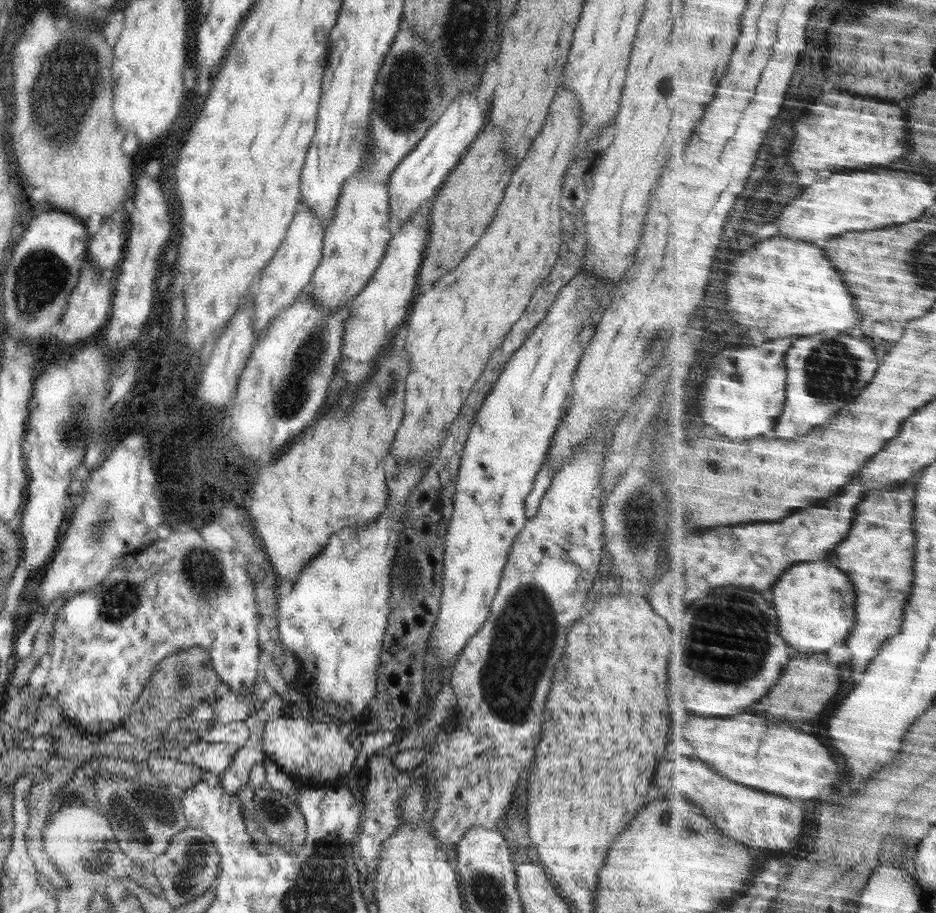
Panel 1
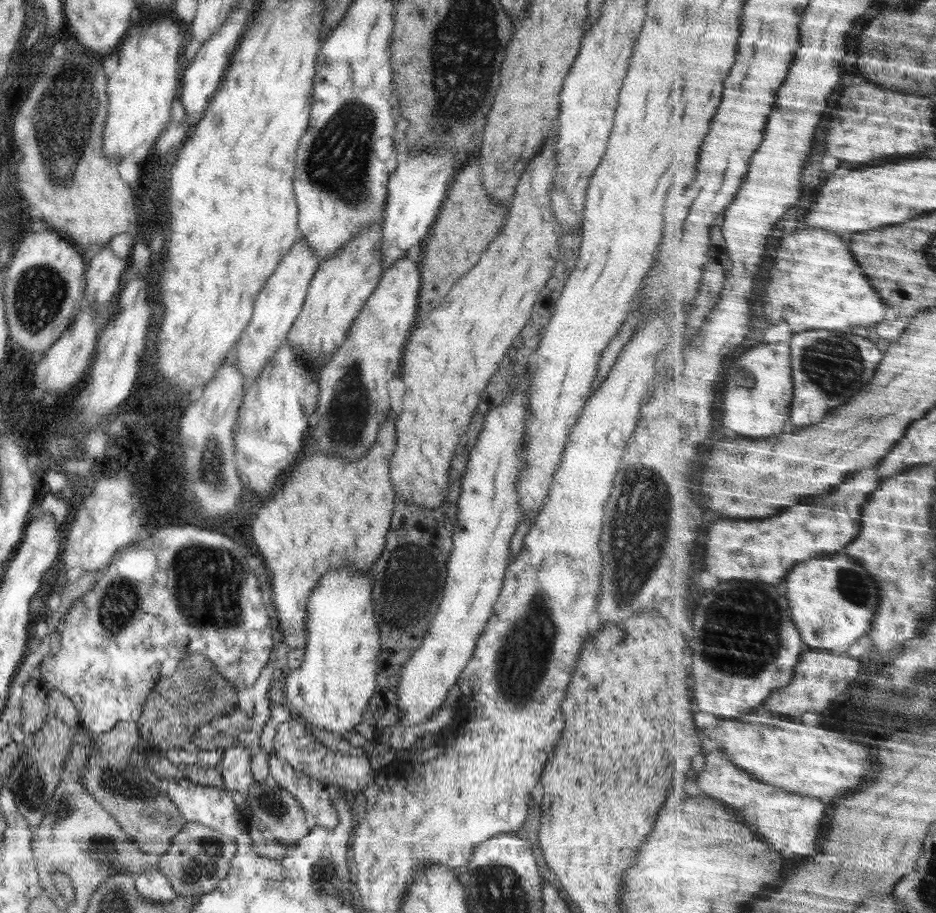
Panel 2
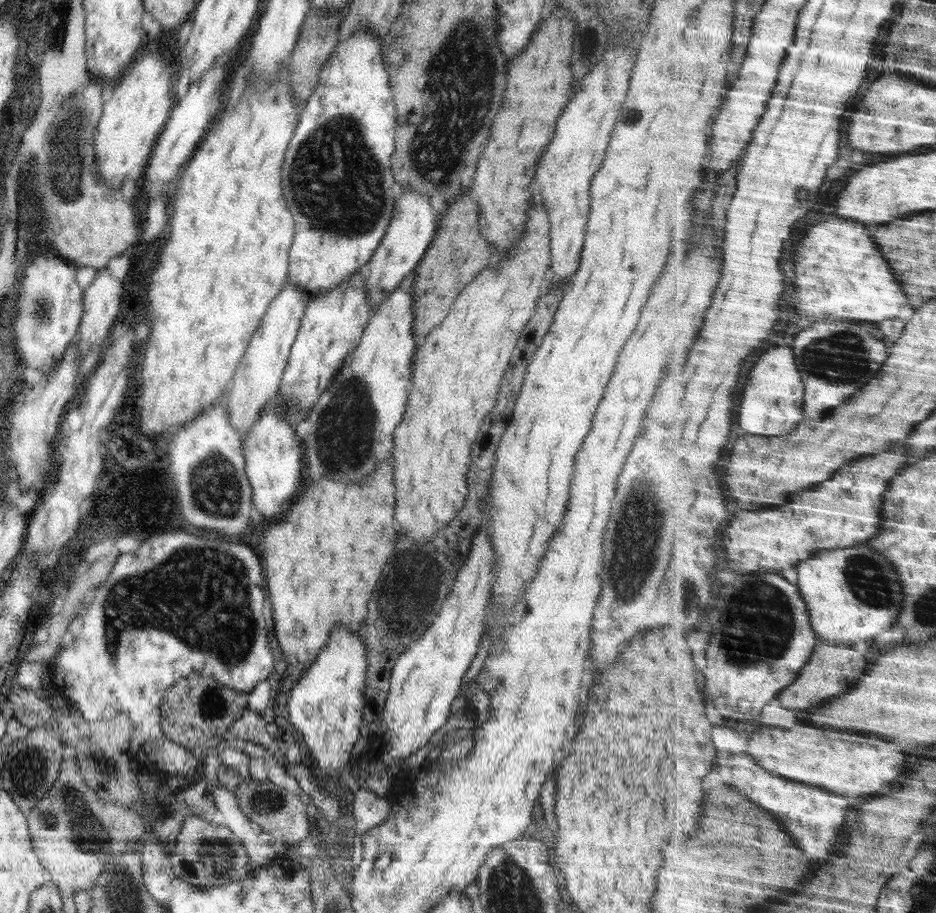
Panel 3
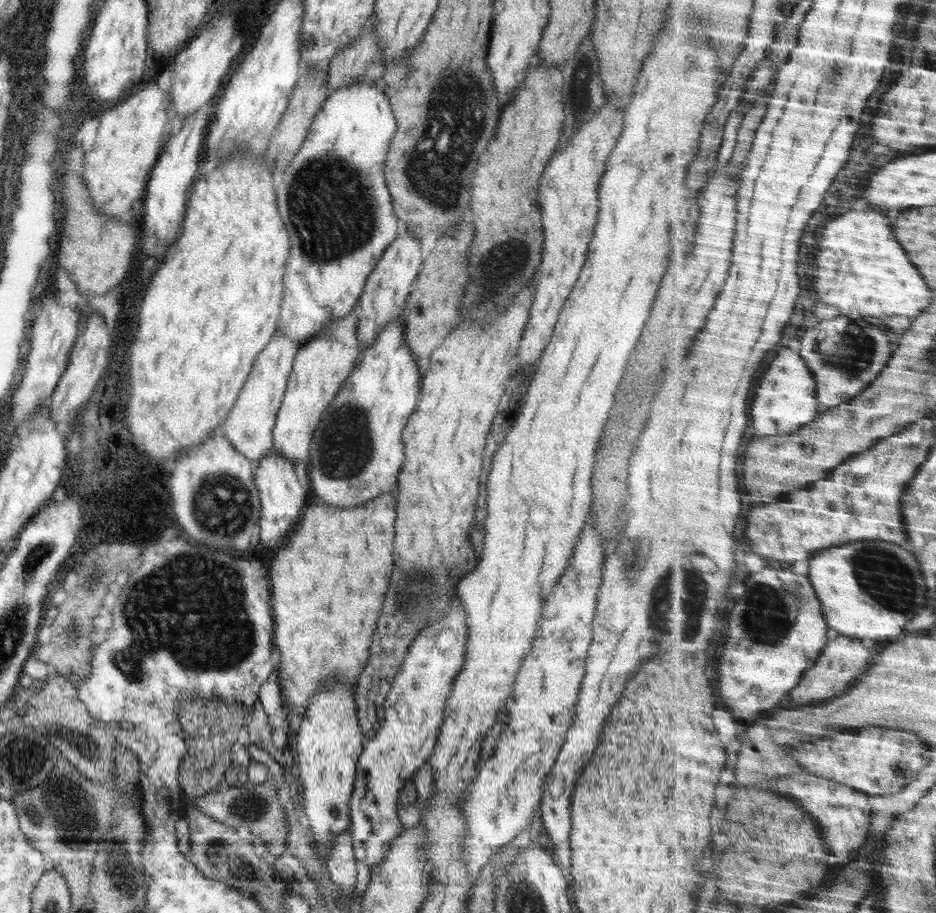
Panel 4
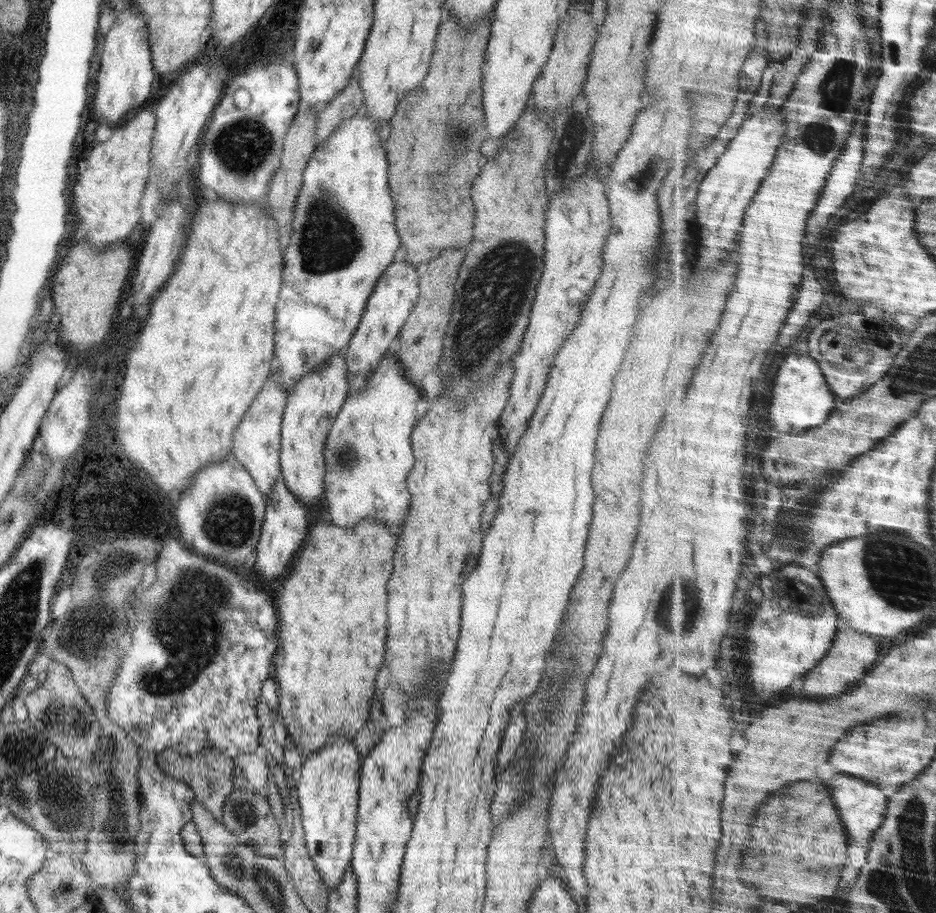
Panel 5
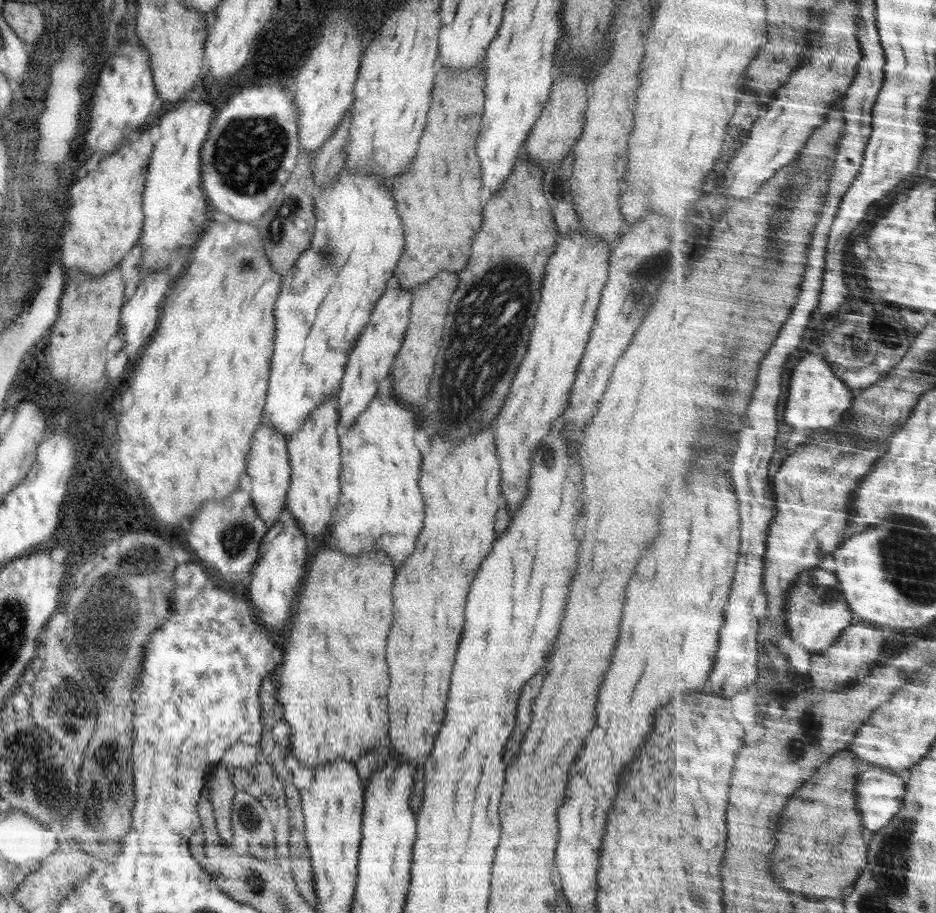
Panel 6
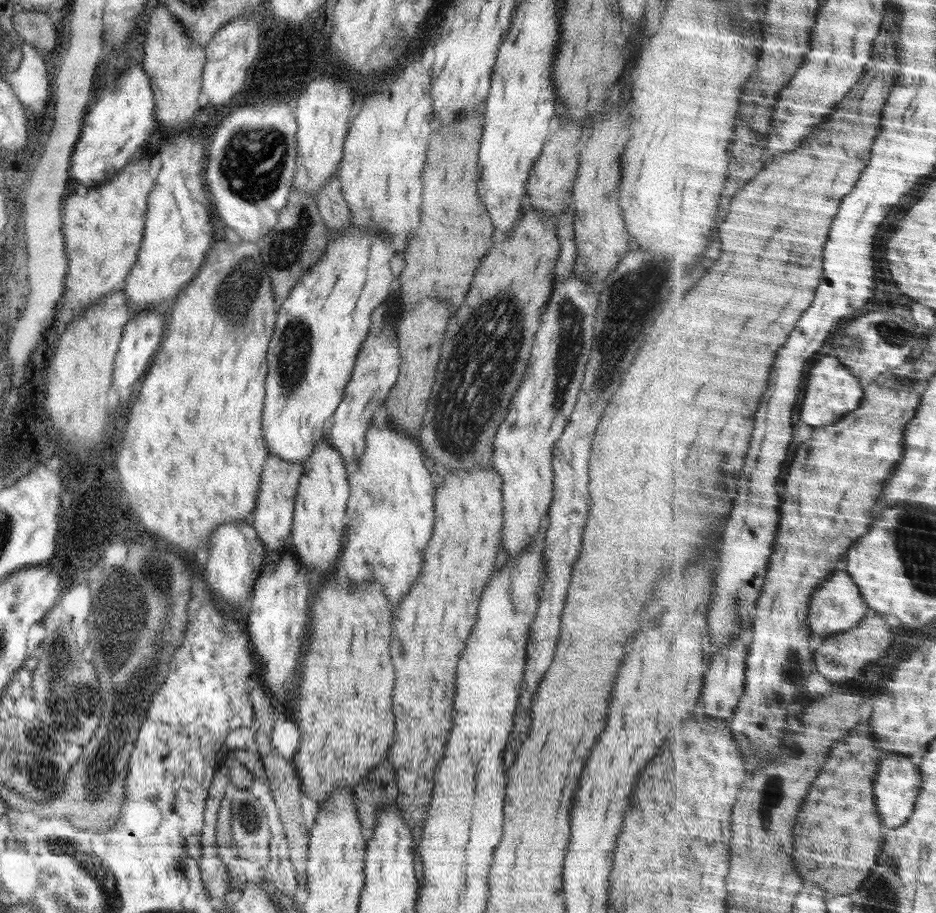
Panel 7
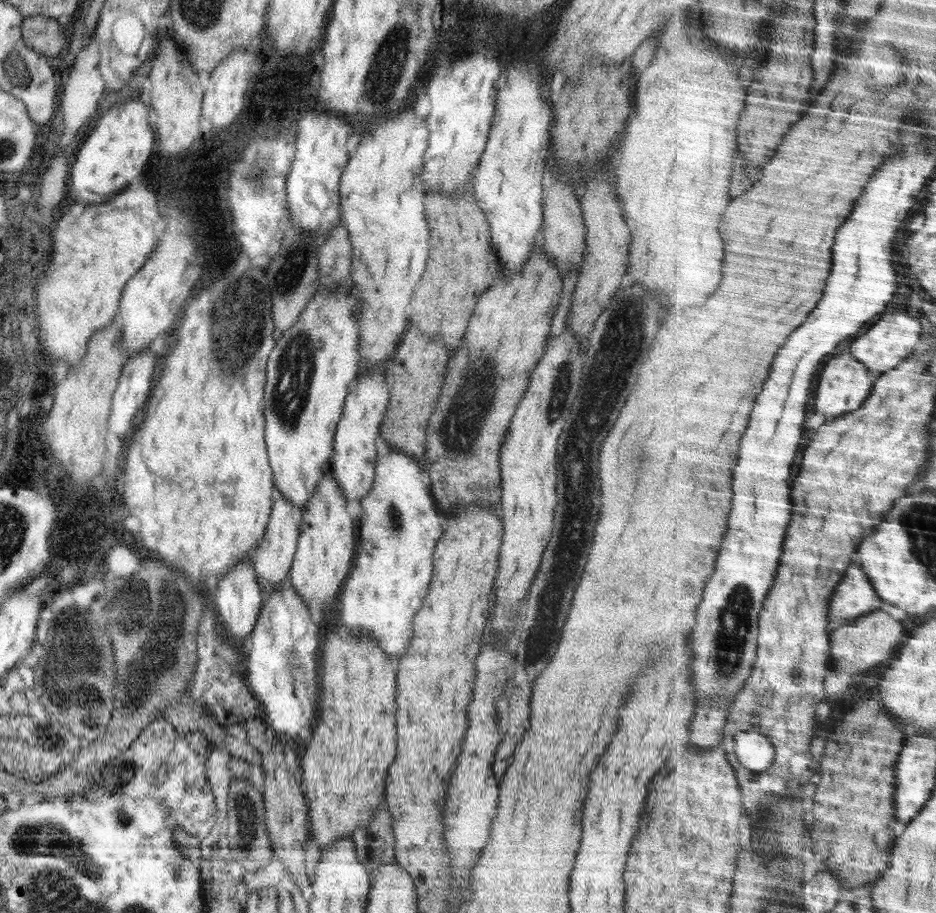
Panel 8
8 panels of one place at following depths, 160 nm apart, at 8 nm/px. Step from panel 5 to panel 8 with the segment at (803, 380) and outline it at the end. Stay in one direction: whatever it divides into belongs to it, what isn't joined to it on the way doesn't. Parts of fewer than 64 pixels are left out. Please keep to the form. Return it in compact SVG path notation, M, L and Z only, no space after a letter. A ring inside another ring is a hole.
M842 354L840 358L832 358L825 366L819 381L817 399L815 400L815 410L825 415L826 422L838 420L840 416L848 412L860 410L865 402L873 394L874 380L870 376L863 362L860 362L853 354Z

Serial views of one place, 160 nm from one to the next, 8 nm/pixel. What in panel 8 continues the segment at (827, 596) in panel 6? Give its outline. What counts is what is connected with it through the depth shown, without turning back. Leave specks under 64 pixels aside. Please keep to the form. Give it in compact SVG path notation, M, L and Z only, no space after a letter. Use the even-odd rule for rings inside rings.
M851 564L848 574L834 593L831 604L830 632L842 629L865 615L880 611L885 600L861 564Z

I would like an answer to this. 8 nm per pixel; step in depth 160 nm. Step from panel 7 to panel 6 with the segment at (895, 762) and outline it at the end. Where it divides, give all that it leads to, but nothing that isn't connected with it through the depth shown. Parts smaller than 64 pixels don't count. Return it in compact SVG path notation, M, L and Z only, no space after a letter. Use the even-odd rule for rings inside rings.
M869 767L860 773L858 804L868 832L886 828L901 811L907 795L908 779L888 768Z

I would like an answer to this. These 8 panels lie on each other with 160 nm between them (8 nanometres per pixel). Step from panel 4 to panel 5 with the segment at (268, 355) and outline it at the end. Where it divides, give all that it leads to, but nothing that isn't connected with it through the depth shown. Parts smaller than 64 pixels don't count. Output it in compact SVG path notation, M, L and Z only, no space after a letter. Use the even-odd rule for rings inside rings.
M275 369L270 372L262 390L258 391L256 398L251 402L250 408L243 414L242 422L233 432L231 454L234 455L242 466L254 479L258 490L266 497L272 490L276 481L282 481L283 474L279 461L281 447L281 425L286 406L287 396L276 380Z

